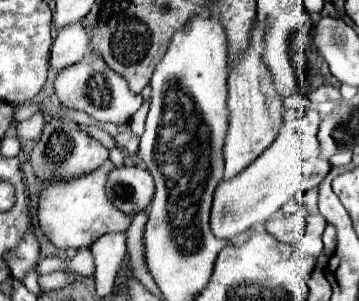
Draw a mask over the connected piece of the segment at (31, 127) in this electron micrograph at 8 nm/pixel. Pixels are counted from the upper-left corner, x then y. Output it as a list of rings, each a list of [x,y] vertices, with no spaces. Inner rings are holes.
[[[37,112],[33,114],[31,118],[19,122],[17,126],[17,136],[21,140],[39,140],[41,132],[43,132],[43,126],[45,126],[45,120],[43,120],[43,114]]]

